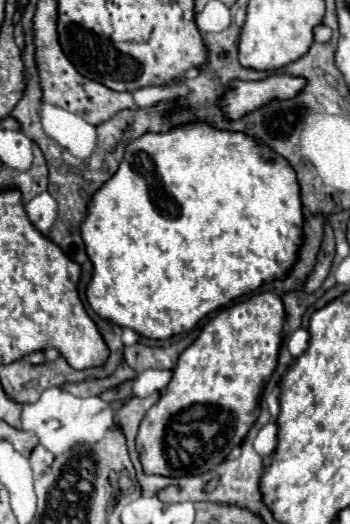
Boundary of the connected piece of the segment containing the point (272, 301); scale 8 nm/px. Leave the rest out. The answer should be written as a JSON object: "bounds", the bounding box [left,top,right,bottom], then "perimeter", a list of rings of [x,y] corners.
{"bounds":[135,292,285,478],"perimeter":[[[265,292],[221,310],[213,320],[205,324],[197,340],[179,354],[171,382],[161,392],[159,402],[149,408],[149,412],[139,424],[135,446],[145,474],[171,478],[195,476],[203,472],[213,472],[223,460],[227,460],[229,452],[243,442],[243,438],[257,420],[255,412],[261,390],[271,378],[277,364],[281,344],[279,334],[283,322],[285,310],[281,298],[271,292]]]}

